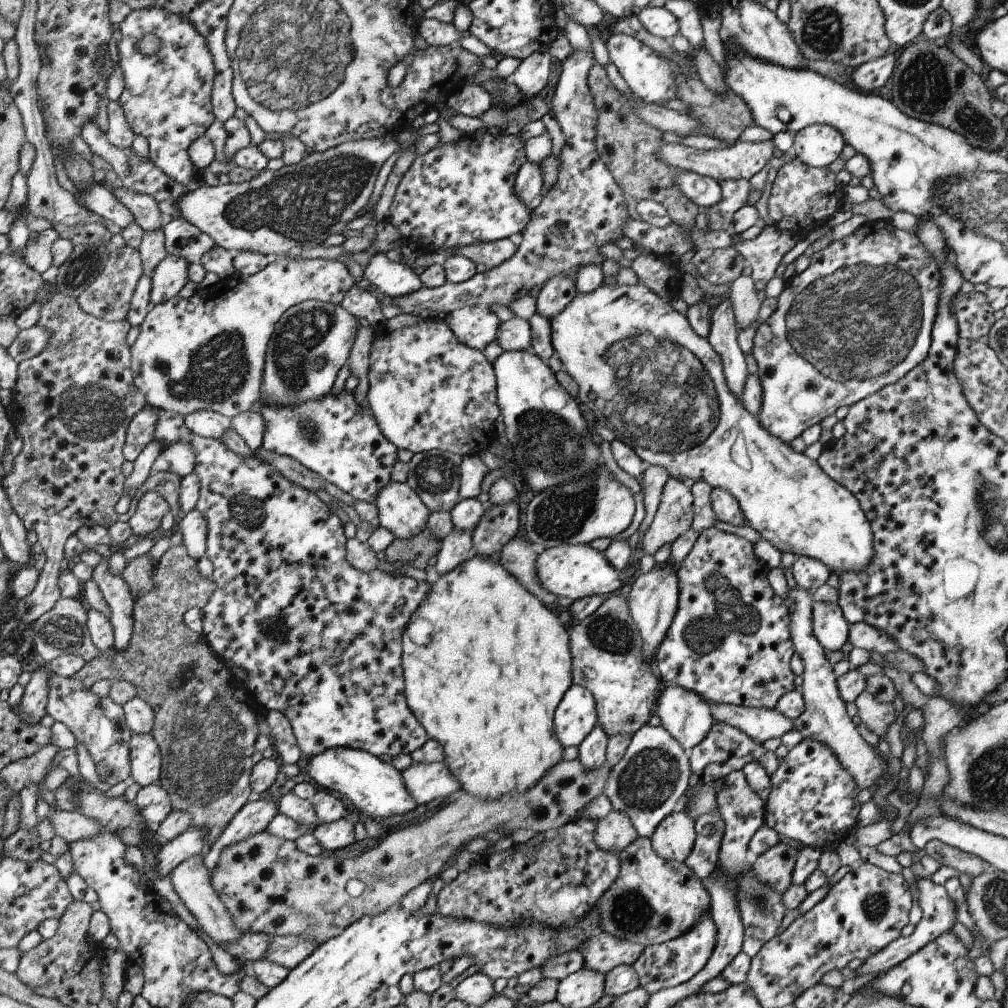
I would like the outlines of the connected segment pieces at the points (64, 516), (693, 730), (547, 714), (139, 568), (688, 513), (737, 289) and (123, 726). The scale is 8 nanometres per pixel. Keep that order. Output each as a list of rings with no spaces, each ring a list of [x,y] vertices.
[[[45,283],[36,300],[42,304],[37,326],[52,330],[52,336],[38,356],[19,365],[11,418],[24,446],[16,456],[12,470],[1,481],[26,532],[34,530],[37,542],[44,550],[36,587],[20,602],[20,618],[28,624],[51,610],[60,599],[60,536],[72,536],[80,526],[108,528],[118,520],[116,505],[124,486],[122,446],[132,418],[148,405],[145,394],[138,390],[133,380],[132,349],[126,341],[132,326],[127,321],[110,322],[95,318],[82,310],[76,297],[59,291],[49,295],[49,288],[52,286]]]
[[[663,685],[663,689],[655,704],[655,713],[662,721],[662,727],[685,749],[690,752],[704,737],[715,723],[710,711],[710,704],[697,692],[682,689],[680,685]]]
[[[474,556],[466,562],[459,564],[453,571],[445,575],[432,575],[432,588],[422,604],[414,611],[412,620],[422,618],[432,622],[434,632],[432,642],[428,646],[414,644],[406,634],[401,636],[403,651],[401,656],[403,677],[404,677],[404,696],[410,712],[422,727],[426,730],[429,739],[436,740],[444,750],[444,764],[456,776],[456,780],[462,784],[462,789],[471,796],[478,796],[478,799],[497,800],[500,796],[514,794],[514,792],[526,792],[542,780],[542,776],[558,764],[563,758],[563,746],[558,741],[554,731],[554,710],[558,708],[560,700],[564,694],[573,686],[572,683],[572,655],[569,645],[569,635],[566,628],[558,619],[559,614],[552,608],[548,610],[537,596],[528,592],[516,578],[514,578],[499,562],[498,558]]]
[[[148,554],[127,560],[126,568],[121,576],[125,578],[126,584],[132,590],[134,601],[136,596],[147,594],[154,588],[153,574],[156,564],[154,560],[148,558]]]
[[[670,477],[664,485],[655,518],[644,534],[642,546],[645,554],[652,556],[664,544],[677,540],[691,528],[693,518],[690,484]]]
[[[744,272],[739,278],[732,282],[729,292],[728,300],[732,304],[732,310],[735,316],[735,322],[738,326],[738,331],[752,326],[758,318],[758,312],[761,307],[761,302],[758,300],[755,282]]]
[[[53,674],[51,679],[49,702],[47,714],[56,722],[62,722],[64,726],[74,734],[74,738],[80,744],[84,744],[96,763],[97,772],[100,780],[110,786],[126,780],[132,775],[132,765],[129,760],[129,744],[132,742],[133,733],[125,721],[125,710],[122,705],[118,705],[116,701],[112,701],[109,697],[100,698],[96,696],[90,689],[82,689],[76,685],[74,677],[60,677]]]

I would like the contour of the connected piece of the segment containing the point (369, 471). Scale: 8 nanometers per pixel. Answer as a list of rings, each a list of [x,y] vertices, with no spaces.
[[[354,391],[329,393],[321,396],[321,399],[309,400],[298,407],[270,406],[265,398],[261,397],[256,408],[266,423],[262,448],[298,460],[306,468],[317,472],[325,481],[336,484],[338,488],[354,496],[357,502],[374,503],[379,490],[392,481],[391,472],[398,461],[398,448],[382,434],[377,417],[369,408],[361,406]]]

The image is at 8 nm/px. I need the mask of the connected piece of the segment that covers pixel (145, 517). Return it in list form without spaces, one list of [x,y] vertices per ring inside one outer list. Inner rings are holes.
[[[146,492],[138,504],[136,504],[136,512],[134,516],[128,520],[133,534],[145,537],[152,537],[158,533],[162,518],[170,512],[169,502],[158,492]]]

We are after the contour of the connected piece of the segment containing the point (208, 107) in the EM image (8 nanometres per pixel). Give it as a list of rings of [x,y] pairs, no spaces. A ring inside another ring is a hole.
[[[162,8],[133,10],[120,23],[120,32],[122,38],[118,40],[117,48],[126,88],[118,103],[125,109],[126,120],[133,133],[148,140],[148,156],[152,162],[166,176],[186,186],[196,179],[196,168],[189,157],[189,148],[194,140],[205,136],[216,120],[212,93],[217,70],[212,50],[192,22]],[[145,34],[154,34],[160,38],[158,53],[146,56],[140,54],[136,43]]]

